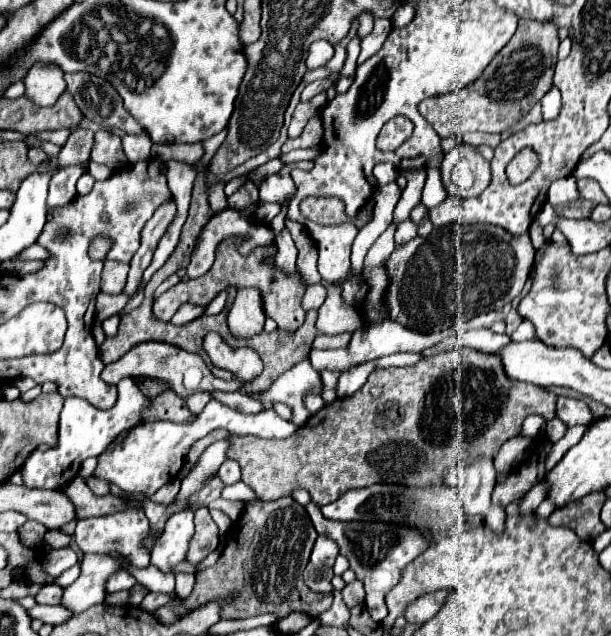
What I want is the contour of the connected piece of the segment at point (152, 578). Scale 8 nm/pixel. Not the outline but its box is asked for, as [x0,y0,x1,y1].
[126,565,174,593]

